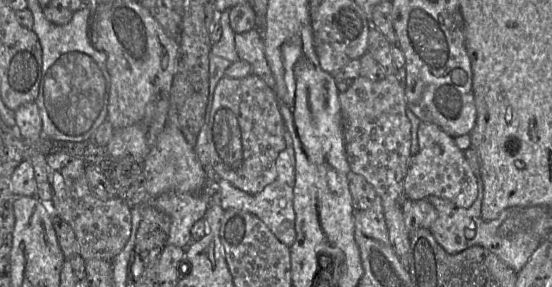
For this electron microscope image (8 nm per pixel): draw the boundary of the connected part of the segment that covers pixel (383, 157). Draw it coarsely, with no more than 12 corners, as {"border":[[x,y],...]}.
{"border":[[398,76],[339,93],[350,171],[382,200],[408,269],[411,122]]}

